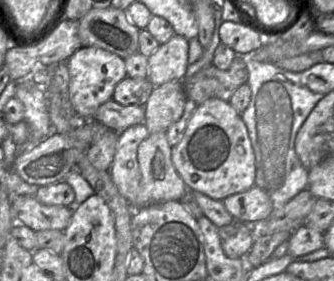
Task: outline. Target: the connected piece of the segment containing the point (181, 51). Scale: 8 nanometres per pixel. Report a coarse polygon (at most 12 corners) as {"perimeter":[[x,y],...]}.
{"perimeter":[[175,34],[148,57],[154,87],[183,81],[189,41]]}

